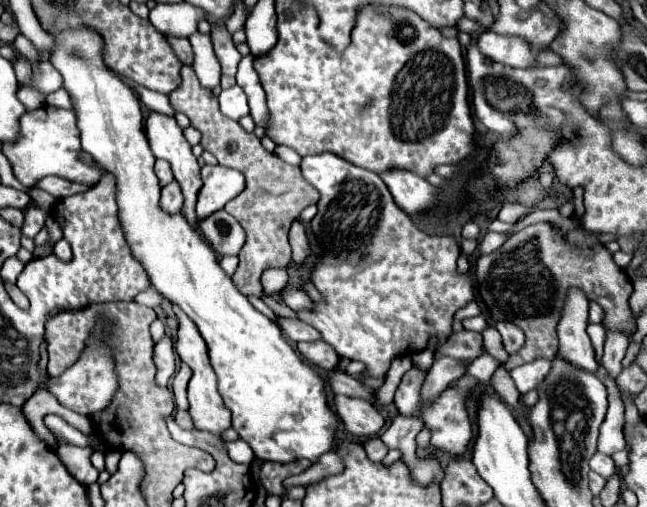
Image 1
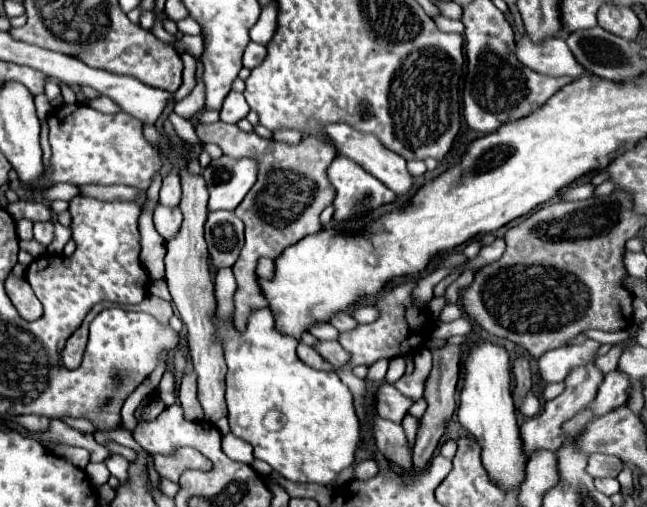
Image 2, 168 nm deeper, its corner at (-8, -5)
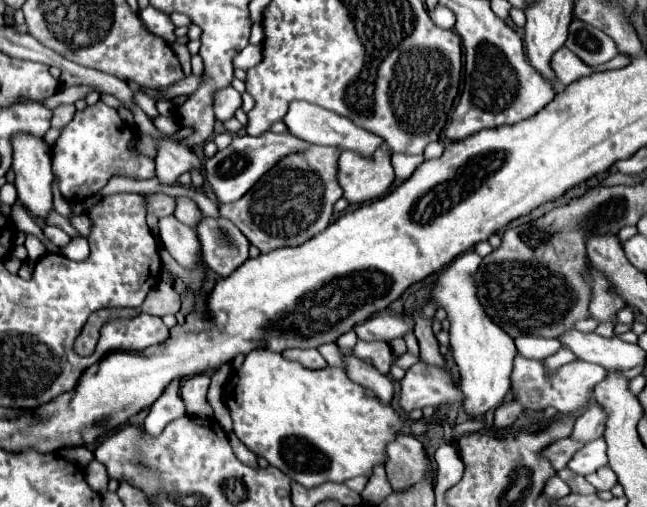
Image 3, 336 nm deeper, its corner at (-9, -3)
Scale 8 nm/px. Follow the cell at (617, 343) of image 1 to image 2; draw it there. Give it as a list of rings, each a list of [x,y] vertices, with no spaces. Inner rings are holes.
[[[618,370],[610,372],[604,382],[598,386],[598,394],[592,402],[592,414],[594,418],[600,418],[618,406],[626,404],[626,388],[630,384],[630,378],[626,374],[618,374]]]

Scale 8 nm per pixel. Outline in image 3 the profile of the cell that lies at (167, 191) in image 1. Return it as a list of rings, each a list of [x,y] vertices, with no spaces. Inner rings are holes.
[[[175,216],[159,218],[159,238],[167,252],[185,268],[193,268],[197,262],[199,240],[193,228],[179,222]]]

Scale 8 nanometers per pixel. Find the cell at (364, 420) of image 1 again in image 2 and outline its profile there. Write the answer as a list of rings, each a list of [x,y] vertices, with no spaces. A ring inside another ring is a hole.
[[[376,418],[374,436],[376,436],[376,446],[384,458],[388,458],[404,472],[412,468],[412,450],[400,424]]]

